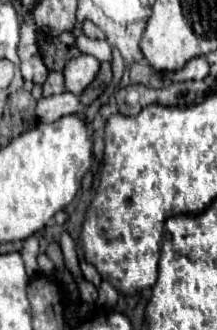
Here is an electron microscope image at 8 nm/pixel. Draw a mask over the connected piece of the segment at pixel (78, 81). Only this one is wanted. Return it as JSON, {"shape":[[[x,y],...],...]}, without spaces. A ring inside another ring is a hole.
{"shape":[[[80,55],[76,59],[70,59],[64,67],[64,79],[66,79],[66,89],[82,95],[86,87],[98,77],[100,71],[100,61],[92,55]]]}

